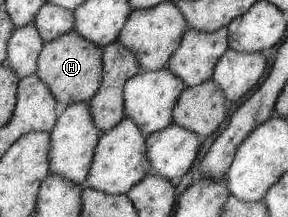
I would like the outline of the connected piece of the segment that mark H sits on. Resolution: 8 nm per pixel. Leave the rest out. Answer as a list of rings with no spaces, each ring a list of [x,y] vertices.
[[[73,30],[46,42],[38,59],[36,74],[51,88],[62,107],[90,102],[101,89],[104,74],[104,48]]]

